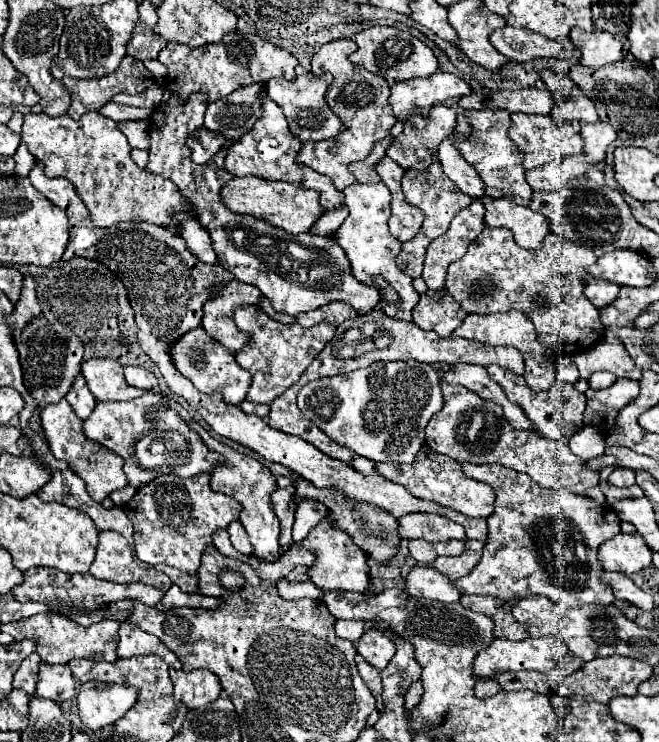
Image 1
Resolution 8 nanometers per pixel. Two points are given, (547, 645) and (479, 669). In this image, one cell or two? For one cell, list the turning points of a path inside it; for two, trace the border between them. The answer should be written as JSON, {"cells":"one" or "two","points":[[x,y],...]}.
{"cells":"one","points":[[531,655],[496,657]]}

